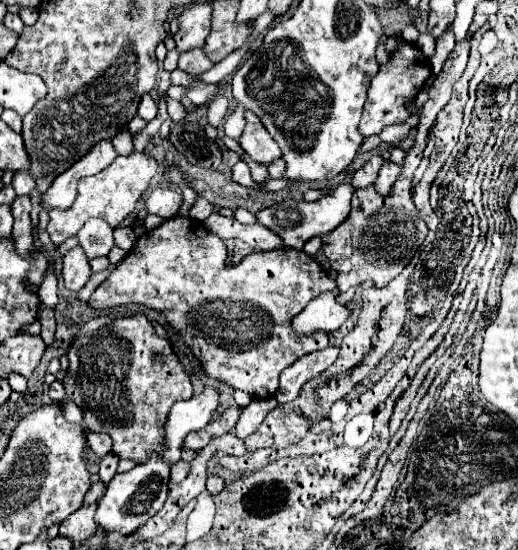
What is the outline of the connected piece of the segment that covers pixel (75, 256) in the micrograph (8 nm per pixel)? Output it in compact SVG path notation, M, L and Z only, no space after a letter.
M75 246L63 258L65 286L73 292L79 292L85 286L85 282L89 280L89 276L91 276L89 260L85 260L85 252L81 252L81 246Z

